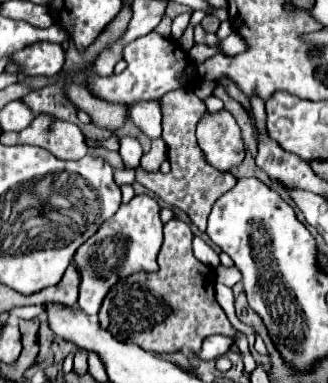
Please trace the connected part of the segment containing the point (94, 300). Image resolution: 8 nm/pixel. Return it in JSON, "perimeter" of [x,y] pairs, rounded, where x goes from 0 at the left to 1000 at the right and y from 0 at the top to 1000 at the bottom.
{"perimeter":[[[448,507],[412,512],[393,533],[369,533],[357,559],[302,595],[296,616],[235,653],[235,668],[223,674],[223,689],[235,689],[247,710],[247,762],[235,794],[265,825],[299,820],[320,768],[369,721],[393,721],[424,705],[479,710],[479,663],[497,637],[497,580],[485,554],[491,538],[473,517]]]}

